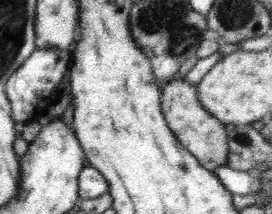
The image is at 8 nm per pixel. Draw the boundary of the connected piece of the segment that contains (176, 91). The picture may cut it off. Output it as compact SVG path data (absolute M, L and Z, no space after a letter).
M181 78L164 83L162 107L165 111L167 126L179 133L179 140L191 149L202 166L214 173L217 167L225 165L227 161L227 135L225 135L225 124L215 118L202 106L198 98L198 88L187 80Z

